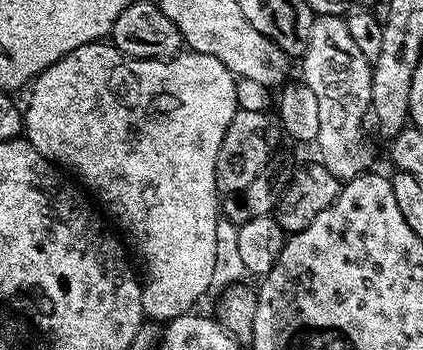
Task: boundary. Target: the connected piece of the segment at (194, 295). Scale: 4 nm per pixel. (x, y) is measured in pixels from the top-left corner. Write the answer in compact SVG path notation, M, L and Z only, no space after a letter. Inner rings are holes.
M94 41L77 47L77 51L69 51L60 61L50 65L44 73L40 73L30 86L31 98L27 101L27 109L25 105L26 140L30 141L33 147L37 147L37 151L41 151L45 160L64 170L72 169L91 188L90 196L96 202L99 200L103 204L102 212L104 214L107 212L115 220L114 228L122 234L125 241L127 236L126 244L130 252L134 256L136 253L140 263L143 264L143 273L141 269L143 316L152 322L166 323L185 312L194 310L195 304L211 289L213 263L216 258L216 228L221 216L221 197L215 187L217 151L221 151L221 139L225 139L225 131L229 131L229 123L233 123L236 113L240 110L236 80L235 74L229 71L229 67L225 67L221 59L213 59L213 55L183 51L174 57L168 57L165 61L137 61L125 59L123 54L110 43Z

